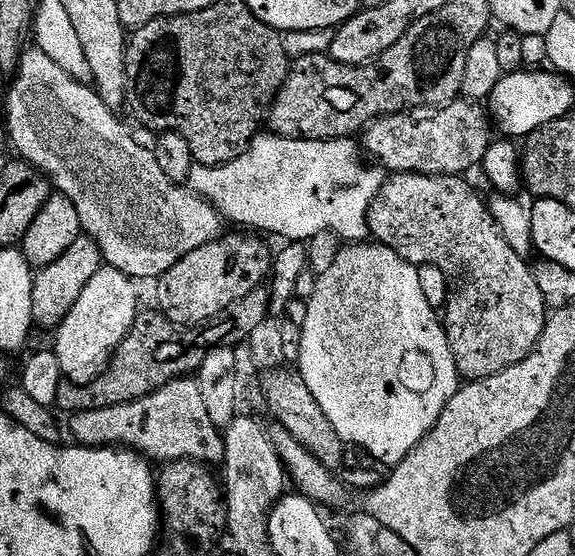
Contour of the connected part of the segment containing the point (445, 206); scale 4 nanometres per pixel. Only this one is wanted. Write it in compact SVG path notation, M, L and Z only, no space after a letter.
M394 173L387 176L385 183L376 195L376 199L372 199L372 207L366 216L366 226L370 228L370 237L377 244L387 245L389 249L396 251L396 255L400 255L400 259L419 267L431 265L432 268L439 269L446 276L446 281L450 284L450 290L446 293L446 317L444 313L444 328L448 347L452 351L452 359L456 359L459 378L472 382L483 381L485 377L496 375L500 371L523 361L534 350L544 331L548 320L548 306L540 287L536 287L534 270L528 264L527 258L516 255L516 251L512 251L512 247L508 247L508 239L504 239L496 219L490 213L487 202L478 198L477 191L466 180L465 176L446 176L444 174Z

